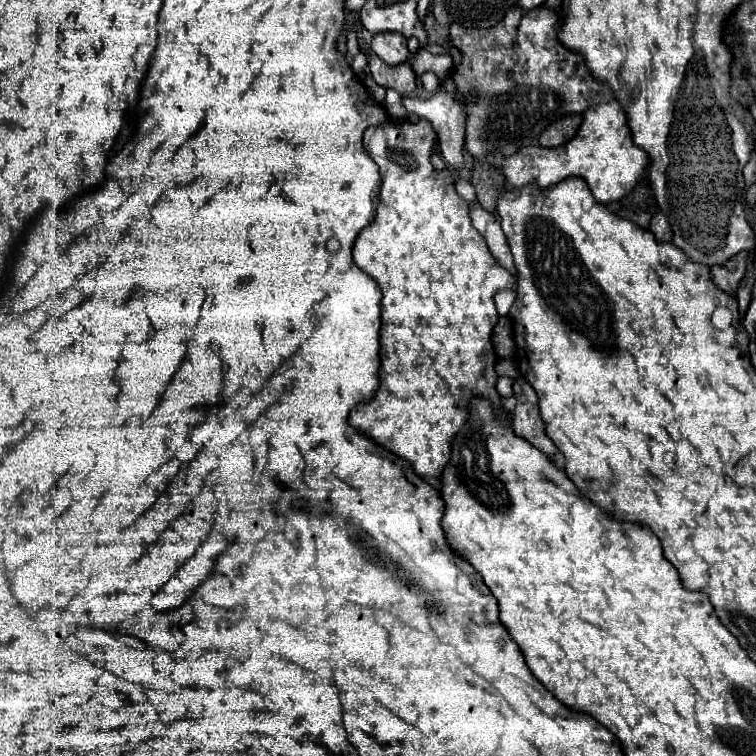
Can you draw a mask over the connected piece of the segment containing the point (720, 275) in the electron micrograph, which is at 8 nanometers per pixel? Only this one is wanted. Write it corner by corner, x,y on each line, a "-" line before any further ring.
738,253
728,263
710,267
710,277
718,289
734,297
738,283
744,277
744,271
746,271
746,253

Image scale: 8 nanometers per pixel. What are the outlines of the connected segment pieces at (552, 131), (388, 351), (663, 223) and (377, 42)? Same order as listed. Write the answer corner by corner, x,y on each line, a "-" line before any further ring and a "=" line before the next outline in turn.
572,115
572,117
566,117
566,119
558,119
550,127
546,127
546,131
542,131
538,143
542,147
550,147
550,149
558,147
558,145
570,141
576,135
580,123
582,123
582,115
=
420,119
418,123
412,123
412,121
402,121
402,123
386,121
386,123
378,125
378,127
370,127
364,133
364,149
368,151
368,155
380,167
382,189
380,189
380,201
378,201
378,209
376,209
374,221
358,233
354,245
352,245
352,259
354,259
354,263
366,275
370,275
372,279
380,281
380,291
382,291
380,321
382,321
382,327
380,327
380,389
376,393
376,399
372,399
372,401
366,404
358,405
351,411
349,424
360,431
362,435
366,435
368,439
372,439
374,443
378,443
380,447
384,447
386,451
394,453
400,459
406,459
412,465
412,469
416,471
416,475
420,475
424,479
432,479
432,477
438,479
438,475
442,475
442,467
450,461
450,443
452,443
454,435
462,429
462,423
466,421
464,415
468,415
468,401
474,395
482,395
482,397
494,401
496,409
502,409
500,395
494,389
498,375
494,371
496,355
494,355
494,349
492,349
492,343
490,343
492,329
498,323
498,313
496,313
496,307
494,307
494,295
498,291
502,291
502,289
514,289
516,287
516,277
508,269
504,269
492,257
492,253
486,247
484,237
472,227
472,221
470,221
470,215
468,215
468,203
454,189
456,177
454,177
452,169
446,167
442,171
436,171
432,167
430,153
434,151
434,147
436,147
436,133
434,133
432,125
428,121
424,121
424,119
=
658,213
658,215
652,217
652,221
650,221
650,231
654,233
654,237
656,237
658,241
672,241
672,229
670,229
670,225
668,225
666,215
662,215
662,213
=
382,33
372,39
370,49
390,67
406,63
410,57
410,51
406,47
404,35
394,35
394,33

